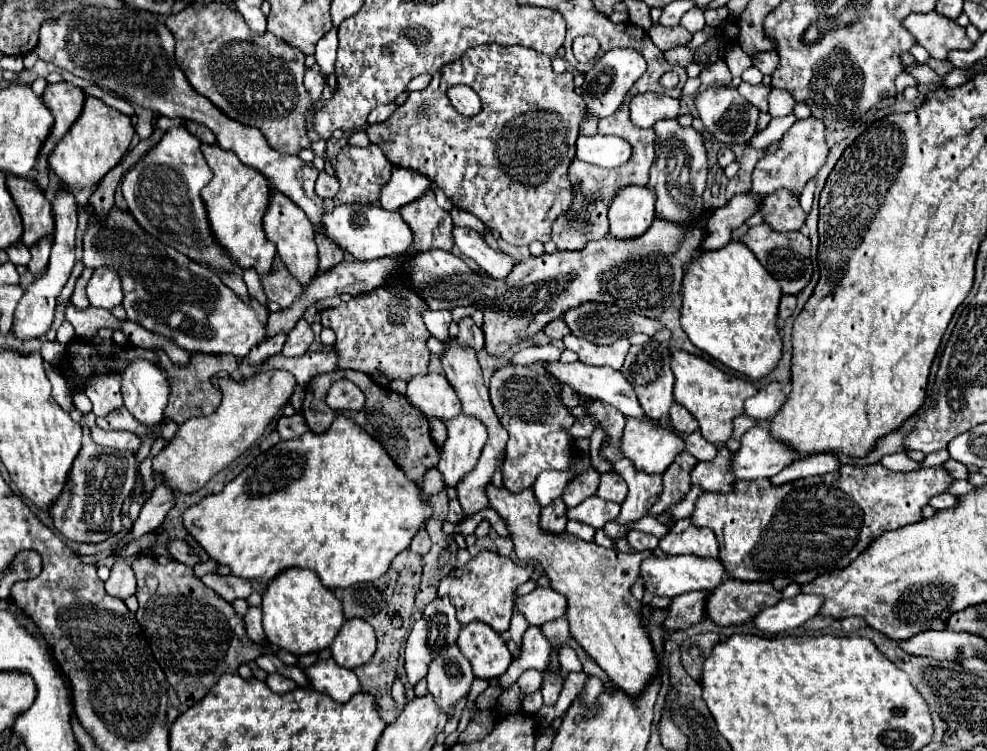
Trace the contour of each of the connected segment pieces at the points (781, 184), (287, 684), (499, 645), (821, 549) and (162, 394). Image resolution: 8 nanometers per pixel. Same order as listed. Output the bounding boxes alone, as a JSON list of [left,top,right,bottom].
[[753,117,827,195],[267,673,297,693],[457,621,513,679],[691,463,953,591],[121,359,169,425]]

